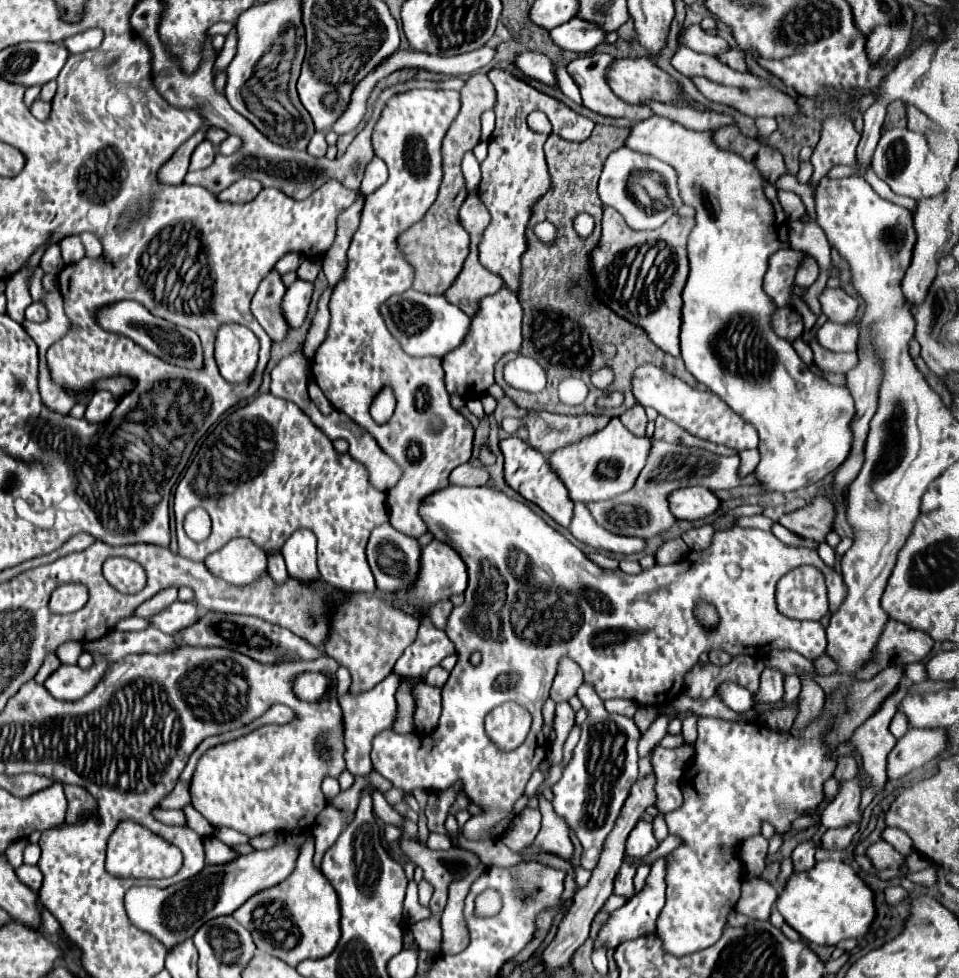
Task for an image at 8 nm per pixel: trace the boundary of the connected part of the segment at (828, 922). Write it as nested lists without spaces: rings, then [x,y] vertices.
[[[822,861],[808,873],[794,873],[780,893],[776,907],[784,921],[814,945],[838,945],[844,939],[862,939],[876,917],[872,889],[850,865],[840,861]]]

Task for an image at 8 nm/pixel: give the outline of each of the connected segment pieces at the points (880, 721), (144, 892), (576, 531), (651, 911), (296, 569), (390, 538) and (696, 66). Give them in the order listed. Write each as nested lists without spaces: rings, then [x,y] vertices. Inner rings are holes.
[[[900,685],[898,691],[890,695],[882,703],[882,707],[854,731],[854,737],[852,737],[862,757],[862,769],[876,781],[888,781],[886,779],[886,757],[896,745],[896,739],[888,731],[888,725],[896,713],[896,701],[900,701],[904,693],[906,693],[906,685]]]
[[[300,831],[284,833],[284,841],[266,851],[252,851],[248,855],[240,855],[224,865],[206,865],[196,877],[178,885],[166,889],[132,887],[126,893],[128,917],[136,927],[152,933],[170,949],[170,945],[192,937],[196,929],[212,917],[232,915],[248,897],[252,897],[252,893],[284,881],[296,867],[302,841],[304,837],[300,835]]]
[[[584,503],[574,505],[574,517],[572,517],[572,523],[570,523],[568,529],[578,541],[582,541],[582,543],[586,543],[586,545],[590,545],[594,549],[632,555],[632,553],[642,553],[644,547],[646,547],[644,539],[612,535],[604,527],[596,525],[596,521],[592,521],[592,515],[588,513]]]
[[[666,859],[654,861],[644,891],[636,893],[632,897],[632,901],[628,901],[624,907],[610,913],[608,921],[604,923],[604,927],[600,929],[600,933],[598,933],[596,941],[594,941],[594,949],[598,949],[598,947],[616,949],[620,943],[624,943],[628,939],[642,937],[644,933],[652,933],[656,929],[656,919],[660,915],[660,909],[664,907],[664,889],[666,889],[666,885],[664,885],[664,869],[666,869]]]
[[[300,529],[288,537],[282,547],[288,577],[298,583],[320,581],[317,566],[317,539],[312,531]]]
[[[384,523],[370,533],[370,539],[366,545],[366,559],[368,559],[368,565],[376,579],[378,591],[396,591],[396,589],[408,587],[410,581],[416,579],[416,569],[420,563],[420,545],[416,539],[412,539],[400,531],[394,531],[392,525]],[[378,571],[404,571],[404,573],[398,577],[398,575],[387,575],[382,572],[380,574]]]
[[[678,47],[672,57],[672,67],[680,71],[686,77],[700,75],[700,77],[712,77],[712,81],[720,81],[726,85],[736,85],[740,89],[760,89],[766,87],[762,79],[750,75],[750,73],[738,73],[734,69],[728,69],[728,65],[716,61],[716,57],[692,51],[688,47]]]

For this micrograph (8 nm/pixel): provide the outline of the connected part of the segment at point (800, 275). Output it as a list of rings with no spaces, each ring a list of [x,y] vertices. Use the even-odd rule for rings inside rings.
[[[808,261],[808,263],[804,263],[804,265],[798,269],[794,285],[802,287],[802,289],[808,289],[816,279],[818,279],[818,265],[816,265],[814,261]]]

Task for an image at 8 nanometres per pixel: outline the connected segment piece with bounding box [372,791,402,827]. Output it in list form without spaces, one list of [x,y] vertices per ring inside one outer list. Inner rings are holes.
[[[372,791],[372,805],[374,805],[374,813],[376,813],[384,823],[402,827],[402,817],[392,809],[392,805],[386,801],[384,793]]]

